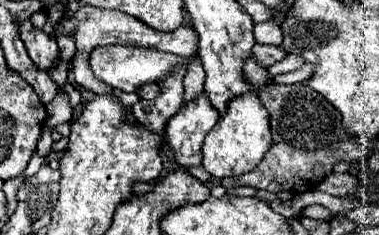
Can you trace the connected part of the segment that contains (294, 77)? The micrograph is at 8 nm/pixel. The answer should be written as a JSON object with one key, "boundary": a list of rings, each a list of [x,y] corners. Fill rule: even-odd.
{"boundary":[[[304,63],[299,69],[296,71],[292,71],[285,74],[277,75],[274,78],[274,81],[277,84],[285,84],[292,85],[295,83],[302,83],[309,79],[311,75],[313,75],[314,67],[310,63]]]}

